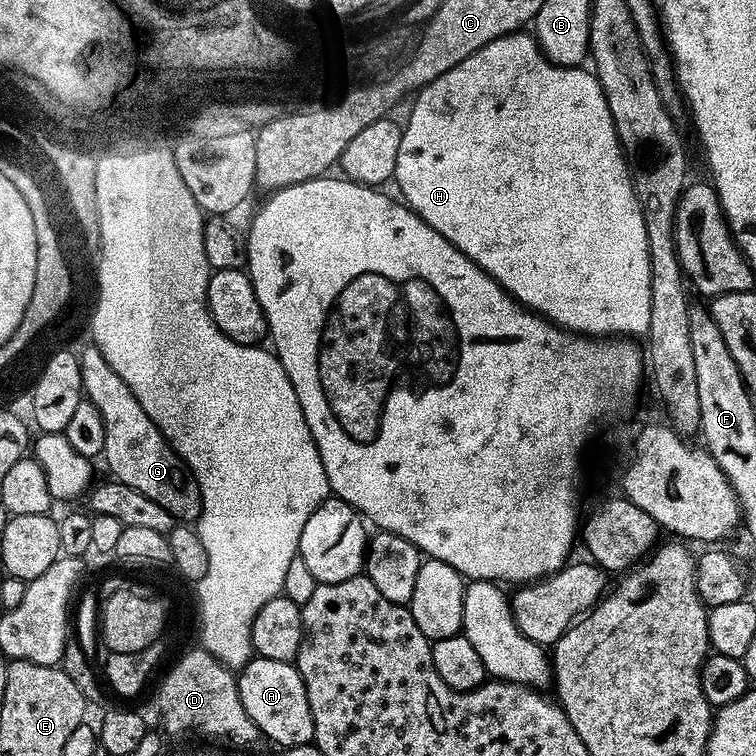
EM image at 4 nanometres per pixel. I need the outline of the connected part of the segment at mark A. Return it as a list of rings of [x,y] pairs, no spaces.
[[[253,655],[252,659],[239,669],[236,685],[242,698],[242,706],[246,706],[246,714],[250,714],[250,722],[258,726],[265,741],[276,744],[277,749],[293,748],[315,741],[314,714],[310,714],[310,698],[306,698],[306,686],[295,663],[278,662],[274,658]]]

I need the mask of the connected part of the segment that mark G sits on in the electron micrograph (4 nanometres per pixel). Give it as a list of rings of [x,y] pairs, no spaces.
[[[88,342],[84,349],[79,349],[78,359],[84,396],[96,407],[98,414],[102,414],[102,430],[106,430],[102,461],[112,471],[111,479],[146,494],[146,498],[170,510],[177,522],[199,521],[202,502],[198,482],[152,421],[150,414],[142,410],[142,402],[138,402],[130,386],[118,378],[118,370],[106,362],[95,343]]]

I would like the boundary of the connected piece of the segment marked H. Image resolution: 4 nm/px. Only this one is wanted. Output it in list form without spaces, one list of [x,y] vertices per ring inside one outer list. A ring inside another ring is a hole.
[[[524,35],[503,36],[486,46],[482,46],[482,50],[470,54],[470,58],[458,62],[458,66],[446,70],[446,74],[434,78],[434,82],[430,82],[426,87],[419,89],[415,93],[414,99],[416,101],[413,102],[412,109],[408,112],[408,125],[406,123],[403,125],[400,134],[394,184],[400,187],[401,194],[399,193],[399,195],[402,197],[403,203],[407,204],[412,211],[417,212],[430,227],[438,230],[438,234],[446,237],[455,248],[462,250],[462,254],[466,254],[471,258],[479,268],[489,272],[515,300],[519,300],[525,308],[531,310],[535,315],[543,316],[544,319],[552,321],[558,328],[563,328],[573,334],[583,334],[589,338],[608,338],[613,334],[623,334],[628,338],[637,338],[636,336],[640,336],[640,338],[647,337],[648,327],[650,326],[650,250],[648,249],[648,239],[646,238],[646,222],[642,222],[642,210],[636,201],[636,192],[632,188],[632,178],[628,171],[628,166],[624,163],[624,151],[620,149],[620,143],[616,137],[610,106],[606,102],[606,94],[595,75],[589,69],[587,72],[587,67],[563,68],[563,66],[554,63],[554,61],[549,60],[545,56],[544,51],[536,43],[535,35]]]

